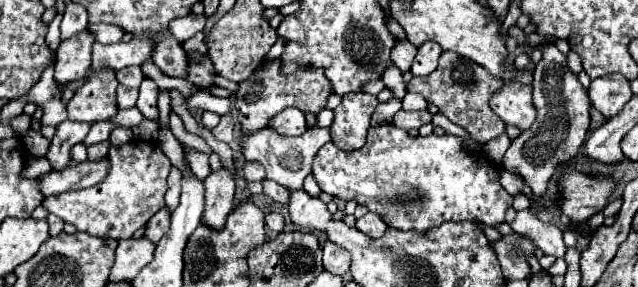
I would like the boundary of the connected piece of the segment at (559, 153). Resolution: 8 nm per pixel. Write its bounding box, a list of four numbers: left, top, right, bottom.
[501,45,589,197]

